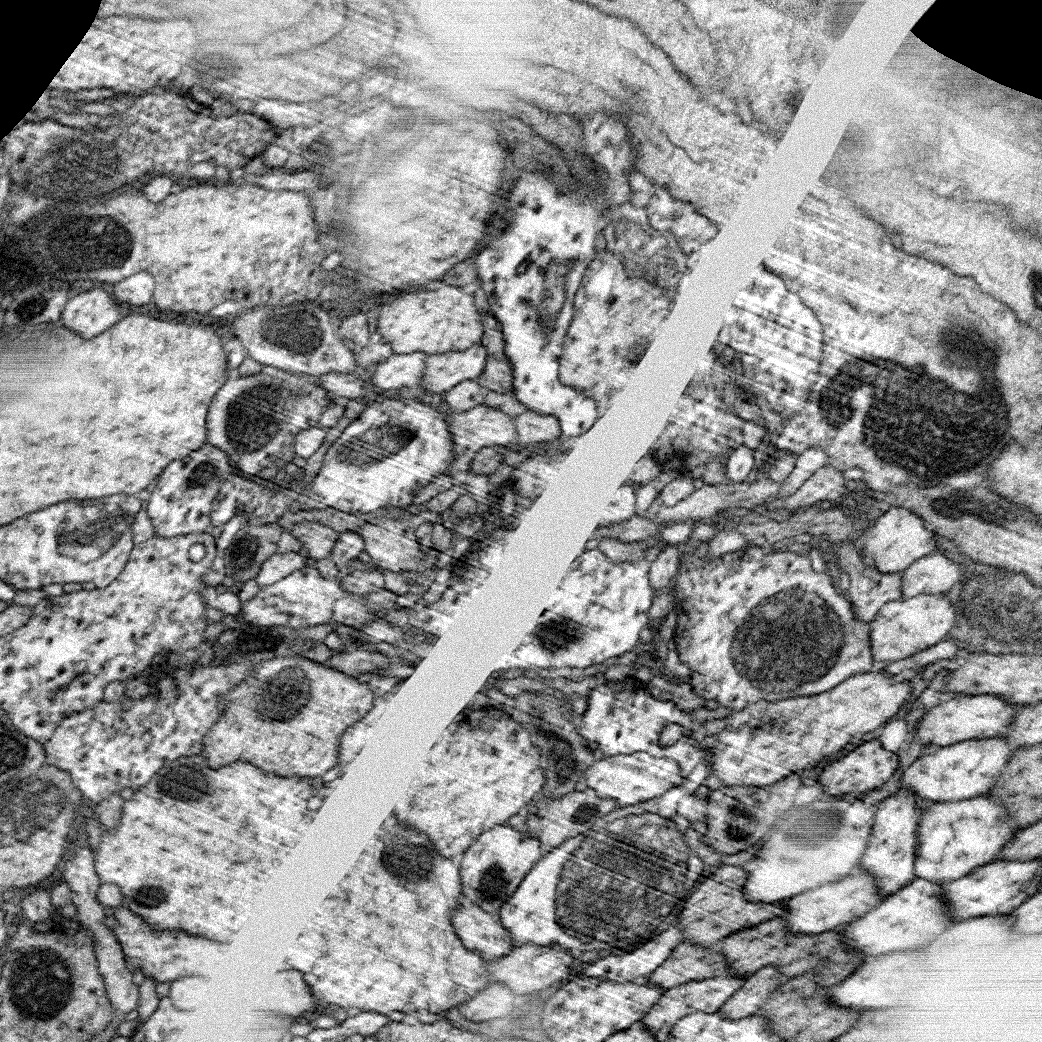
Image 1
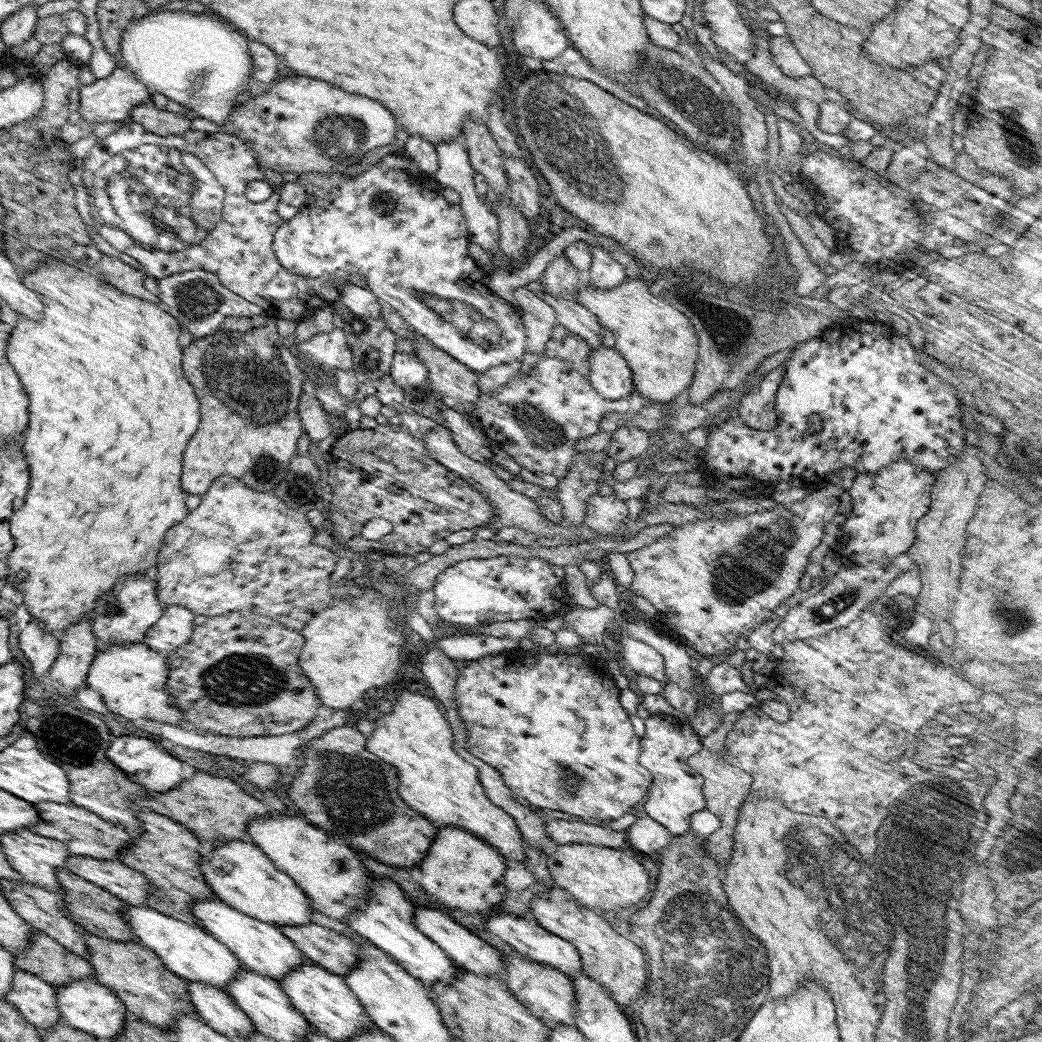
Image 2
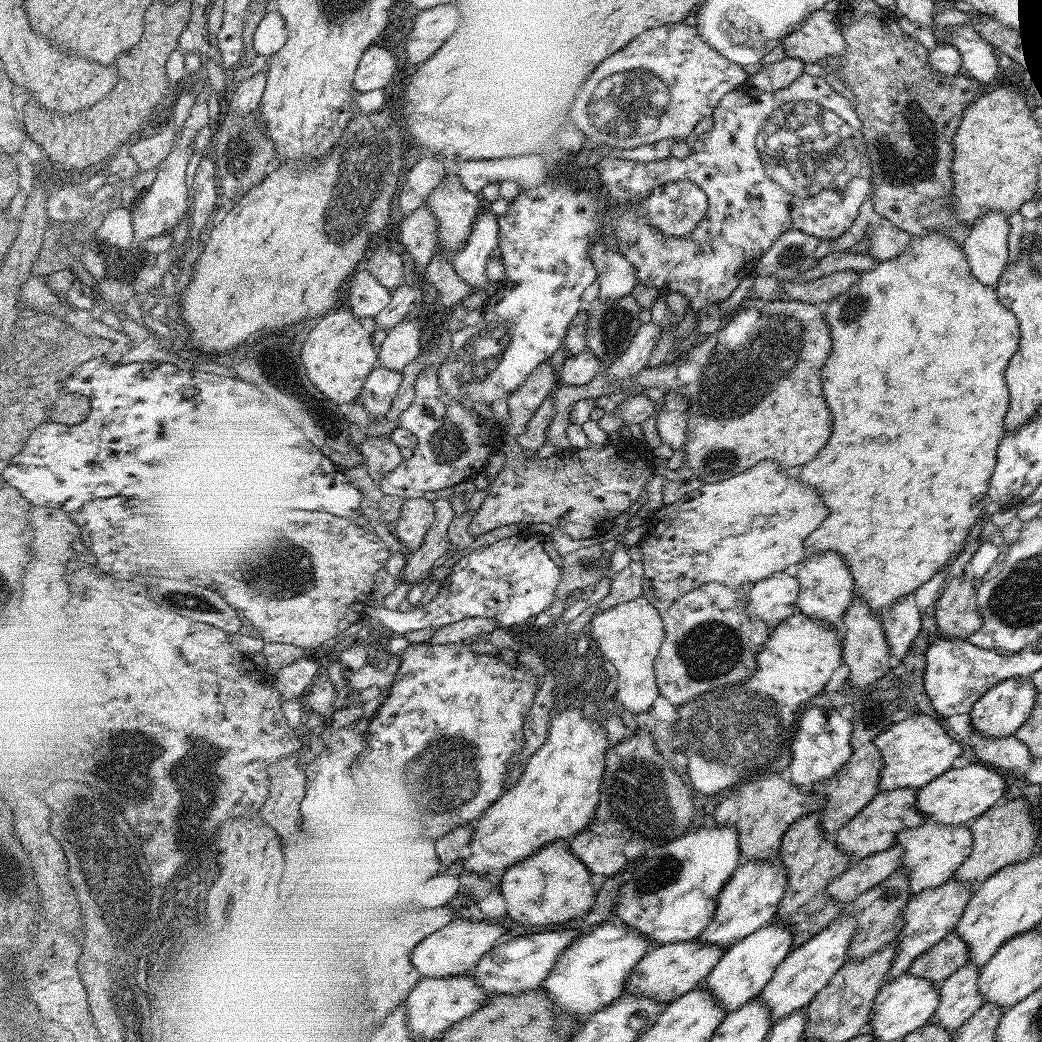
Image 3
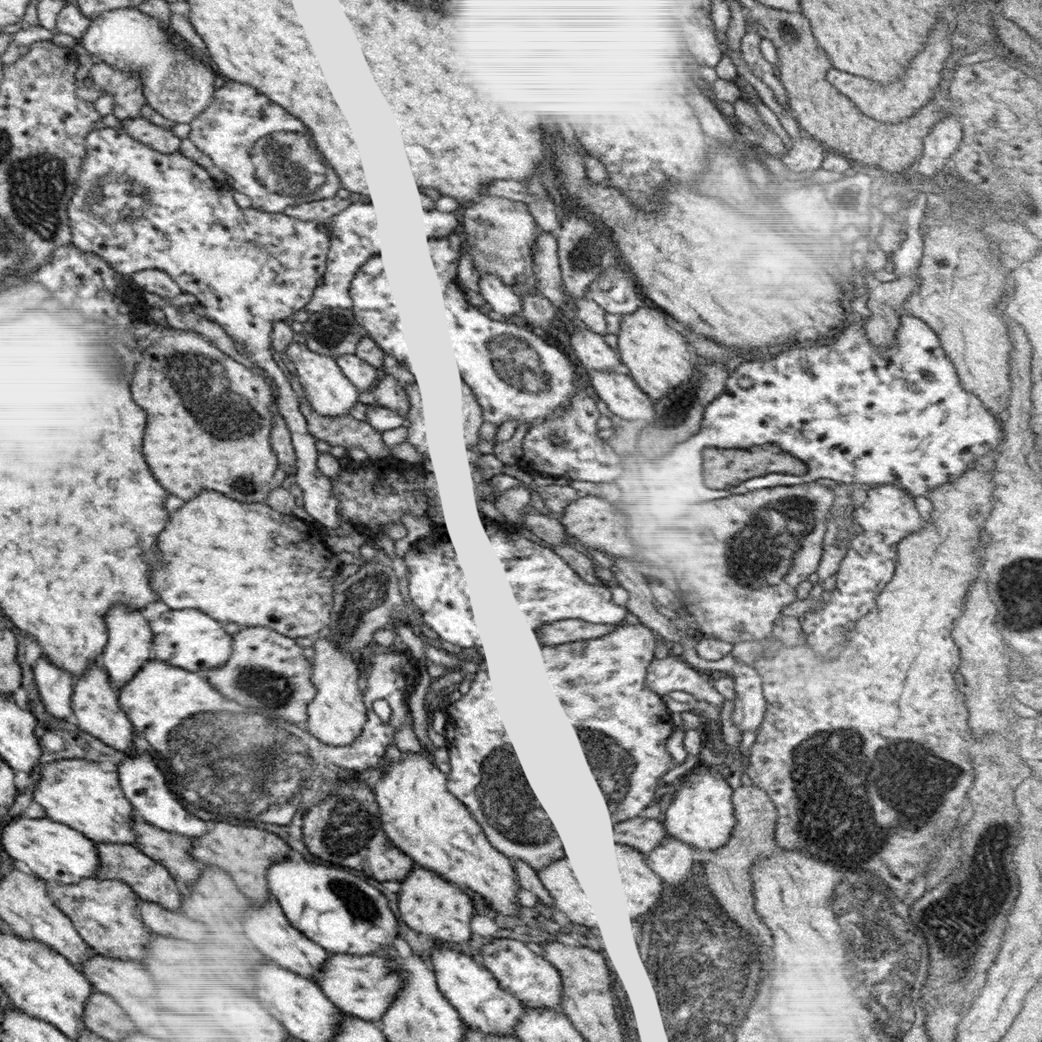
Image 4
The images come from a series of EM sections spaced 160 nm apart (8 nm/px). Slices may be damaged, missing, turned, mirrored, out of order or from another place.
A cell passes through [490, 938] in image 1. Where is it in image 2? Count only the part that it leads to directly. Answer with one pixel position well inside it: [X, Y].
[123, 615]

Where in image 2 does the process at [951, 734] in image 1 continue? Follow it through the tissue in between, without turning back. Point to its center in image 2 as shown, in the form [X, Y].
[531, 939]

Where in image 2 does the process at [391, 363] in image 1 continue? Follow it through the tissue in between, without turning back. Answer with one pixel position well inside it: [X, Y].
[574, 316]

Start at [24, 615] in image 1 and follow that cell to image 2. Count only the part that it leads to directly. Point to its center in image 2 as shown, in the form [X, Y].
[165, 124]

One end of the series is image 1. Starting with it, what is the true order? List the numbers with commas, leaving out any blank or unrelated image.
1, 4, 3, 2

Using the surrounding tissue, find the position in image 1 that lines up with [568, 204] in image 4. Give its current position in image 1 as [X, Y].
[246, 338]

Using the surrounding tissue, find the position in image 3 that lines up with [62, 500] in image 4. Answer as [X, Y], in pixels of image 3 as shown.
[907, 465]

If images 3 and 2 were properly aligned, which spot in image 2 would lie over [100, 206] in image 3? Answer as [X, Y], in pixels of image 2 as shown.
[880, 177]

